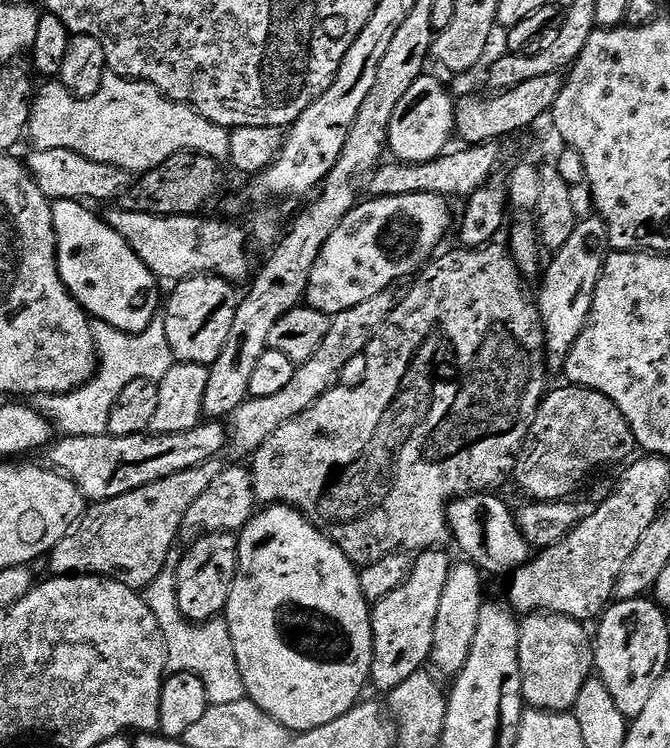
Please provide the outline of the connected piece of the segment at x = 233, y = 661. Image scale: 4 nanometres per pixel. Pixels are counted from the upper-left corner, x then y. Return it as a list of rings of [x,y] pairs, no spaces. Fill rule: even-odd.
[[[165,566],[155,582],[148,585],[146,599],[154,618],[158,618],[158,626],[164,635],[168,651],[167,671],[189,672],[202,678],[209,705],[230,706],[230,702],[245,699],[244,679],[240,673],[238,658],[234,654],[234,642],[230,638],[227,619],[207,620],[205,624],[194,624],[187,620],[178,606],[176,569],[172,566]]]

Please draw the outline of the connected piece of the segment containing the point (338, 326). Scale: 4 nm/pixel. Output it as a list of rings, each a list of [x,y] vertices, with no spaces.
[[[389,290],[382,294],[374,294],[374,298],[366,298],[366,302],[358,302],[358,306],[350,306],[350,310],[340,312],[338,315],[331,317],[332,325],[330,334],[326,334],[322,346],[318,346],[318,354],[310,358],[310,362],[299,365],[290,381],[290,386],[284,387],[278,394],[270,394],[270,398],[249,398],[244,400],[231,416],[226,420],[226,440],[229,445],[232,444],[240,452],[254,453],[290,418],[302,414],[322,394],[326,394],[331,388],[340,384],[340,375],[350,362],[350,358],[364,355],[368,343],[376,337],[377,330],[384,325],[384,321],[390,318],[390,314],[395,310],[398,303],[398,296],[395,291]]]

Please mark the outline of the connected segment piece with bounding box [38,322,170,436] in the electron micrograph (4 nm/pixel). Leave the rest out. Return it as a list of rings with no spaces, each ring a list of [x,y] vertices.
[[[153,322],[149,328],[137,333],[123,332],[109,328],[107,324],[97,323],[92,329],[92,337],[96,339],[98,357],[96,375],[91,376],[81,388],[43,397],[38,404],[53,429],[64,436],[108,435],[110,410],[114,410],[118,394],[122,394],[122,390],[126,390],[126,386],[135,380],[159,382],[170,360],[164,343],[164,326],[160,322]]]

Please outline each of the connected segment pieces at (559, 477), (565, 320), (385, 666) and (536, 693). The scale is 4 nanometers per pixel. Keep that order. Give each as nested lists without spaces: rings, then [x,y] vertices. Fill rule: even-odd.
[[[553,387],[545,395],[516,458],[514,480],[536,502],[567,501],[588,476],[611,464],[623,465],[638,448],[622,410],[606,394],[593,388],[563,387]]]
[[[593,214],[585,220],[577,220],[574,226],[574,234],[566,238],[566,246],[558,250],[551,257],[552,261],[547,261],[542,272],[540,284],[540,296],[538,292],[538,307],[540,317],[544,323],[544,341],[546,342],[546,354],[548,355],[548,371],[552,374],[563,373],[566,366],[566,358],[570,350],[574,350],[574,342],[582,334],[582,330],[588,321],[588,315],[594,302],[594,290],[598,286],[598,278],[604,269],[604,259],[608,257],[610,245],[608,243],[608,227],[601,216]]]
[[[429,550],[419,553],[412,561],[412,573],[398,590],[386,594],[386,598],[375,601],[372,608],[372,674],[371,687],[381,688],[384,694],[393,692],[410,674],[421,671],[429,663],[434,642],[434,622],[438,618],[438,606],[442,602],[442,589],[450,574],[453,561],[448,560],[444,550]]]
[[[533,612],[520,620],[518,662],[522,674],[522,694],[528,708],[543,712],[572,712],[578,702],[578,693],[594,672],[594,640],[579,620],[560,616],[557,612]]]

